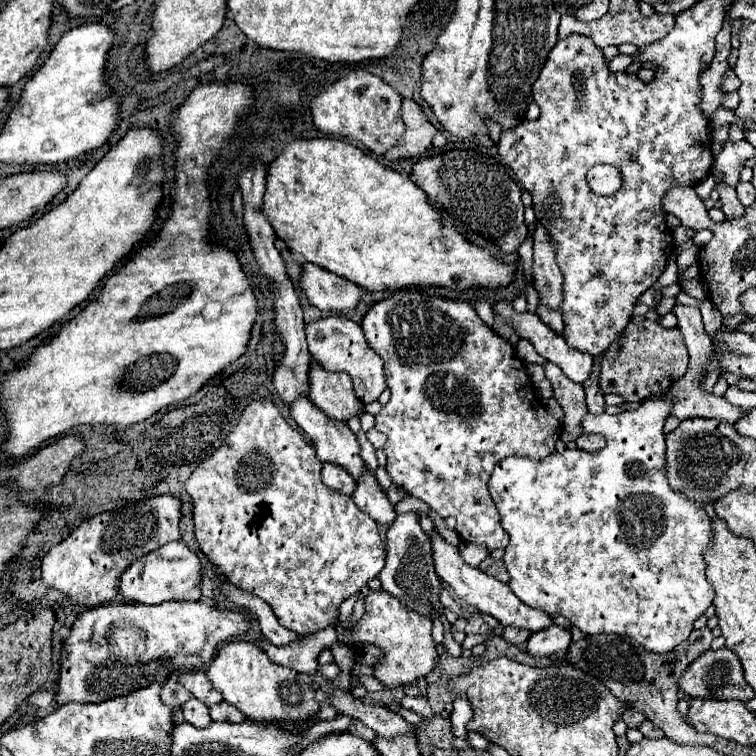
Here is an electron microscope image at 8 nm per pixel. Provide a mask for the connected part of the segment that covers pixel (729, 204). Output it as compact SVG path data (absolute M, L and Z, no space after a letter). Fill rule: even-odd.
M722 182L722 184L716 186L716 190L722 192L722 194L720 194L722 212L726 214L728 220L732 220L732 218L742 218L742 216L746 214L746 208L744 208L744 206L740 204L740 200L736 198L736 190L734 190L734 188L730 188L730 186L726 186L726 184ZM724 192L726 192L726 194L724 194Z

